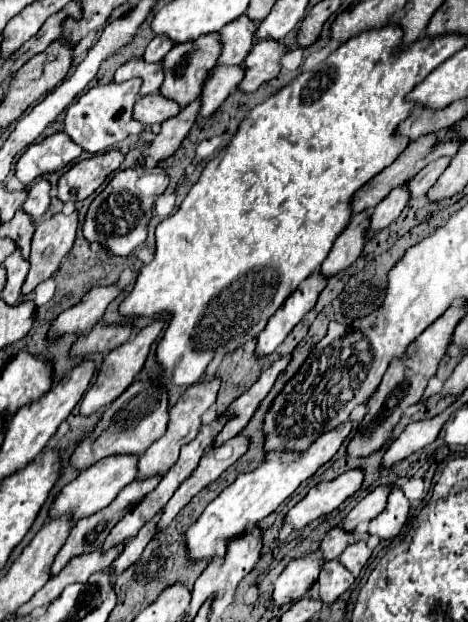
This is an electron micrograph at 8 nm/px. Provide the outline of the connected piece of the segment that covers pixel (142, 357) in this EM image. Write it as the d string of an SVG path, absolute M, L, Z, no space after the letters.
M156 319L154 323L150 323L150 325L146 325L144 329L140 329L136 337L132 337L130 341L122 343L120 347L116 347L114 351L110 351L110 353L106 355L104 365L102 365L102 369L100 369L100 373L98 373L94 385L86 391L86 395L84 395L82 403L80 403L80 413L82 413L82 415L90 415L90 413L94 413L94 411L98 411L98 409L108 407L114 399L118 399L118 397L132 385L132 381L136 379L136 375L138 375L140 369L144 367L144 361L146 361L146 357L148 357L148 353L150 353L150 347L152 347L152 343L156 341L156 337L160 335L162 327L164 327L164 321L162 321L162 319Z

